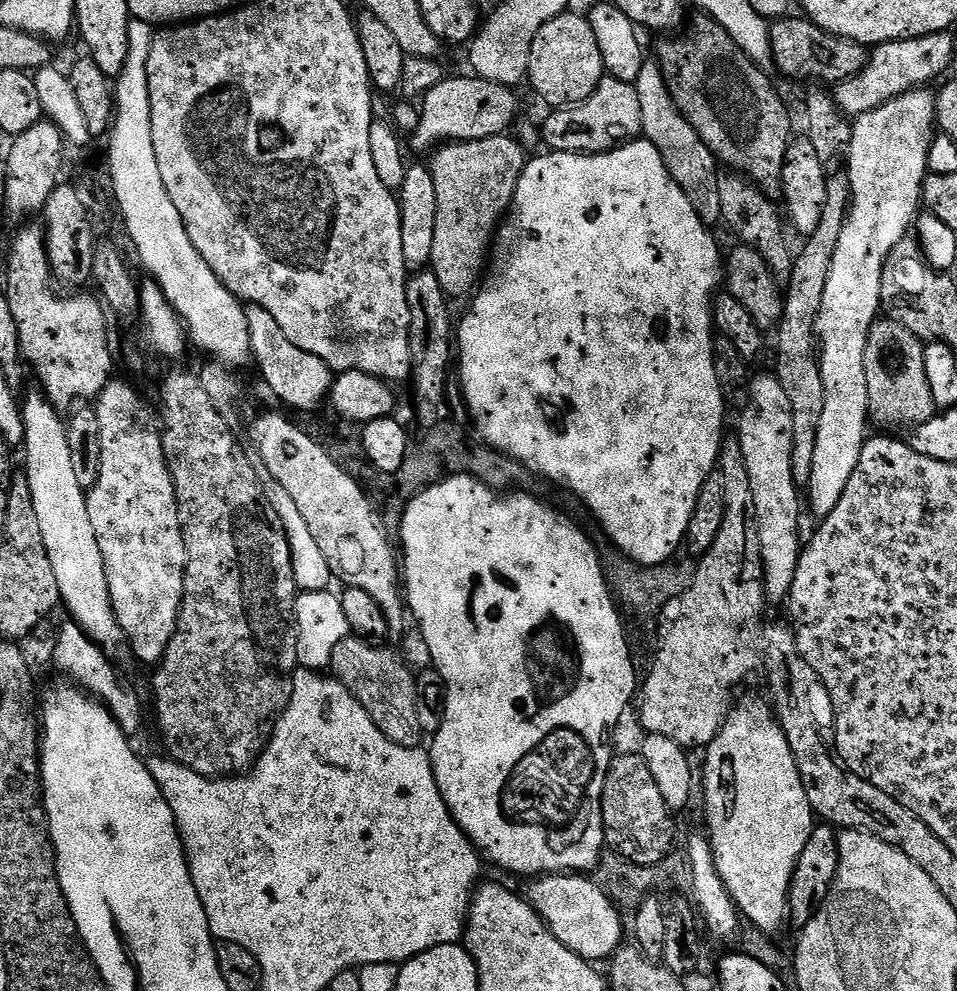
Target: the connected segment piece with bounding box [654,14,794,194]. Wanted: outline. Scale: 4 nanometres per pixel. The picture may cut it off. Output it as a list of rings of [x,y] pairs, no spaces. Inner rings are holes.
[[[696,14],[692,25],[690,24],[691,20],[685,36],[661,39],[664,41],[657,46],[654,56],[678,110],[684,115],[686,122],[690,122],[690,126],[698,130],[698,138],[706,142],[717,161],[723,167],[724,164],[728,167],[725,169],[751,180],[765,194],[779,193],[786,150],[794,136],[792,120],[788,117],[788,108],[784,105],[783,98],[776,93],[775,86],[763,73],[765,71],[749,59],[738,42],[734,42],[734,38],[730,38],[730,34],[722,30],[722,26],[718,26],[718,22],[714,22],[709,16]]]

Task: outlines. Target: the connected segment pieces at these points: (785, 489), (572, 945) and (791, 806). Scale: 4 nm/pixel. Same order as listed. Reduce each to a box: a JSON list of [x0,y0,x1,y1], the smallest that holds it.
[[738,371,802,605],[527,872,626,962],[702,696,814,934]]

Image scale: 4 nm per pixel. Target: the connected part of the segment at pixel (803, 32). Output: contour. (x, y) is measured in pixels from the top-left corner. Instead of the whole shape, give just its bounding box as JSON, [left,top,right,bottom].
[768,14,870,86]

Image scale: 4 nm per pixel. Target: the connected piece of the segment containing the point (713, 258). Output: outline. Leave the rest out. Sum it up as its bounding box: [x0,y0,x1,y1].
[458,138,726,566]

